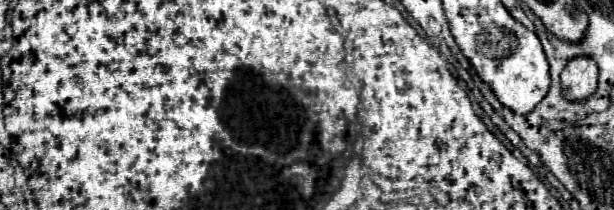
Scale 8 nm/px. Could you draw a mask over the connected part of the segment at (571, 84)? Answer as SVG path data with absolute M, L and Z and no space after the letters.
M574 58L566 64L562 76L562 96L570 102L584 102L598 88L598 68L592 58Z

